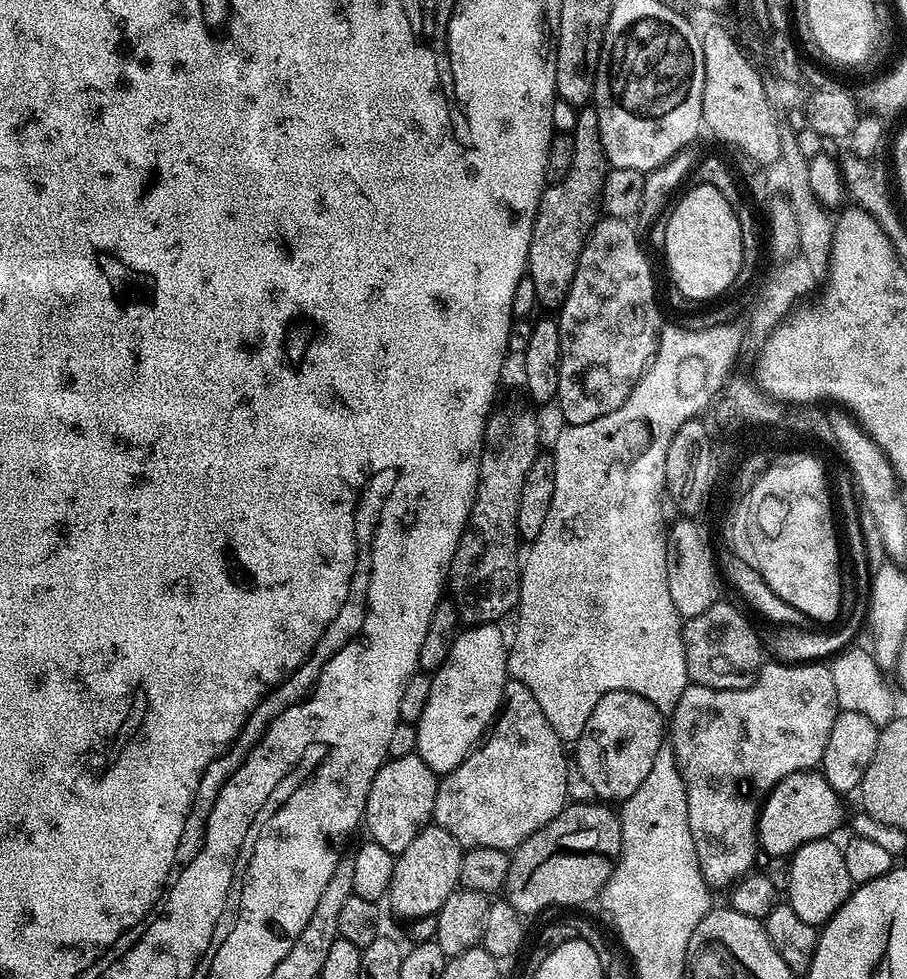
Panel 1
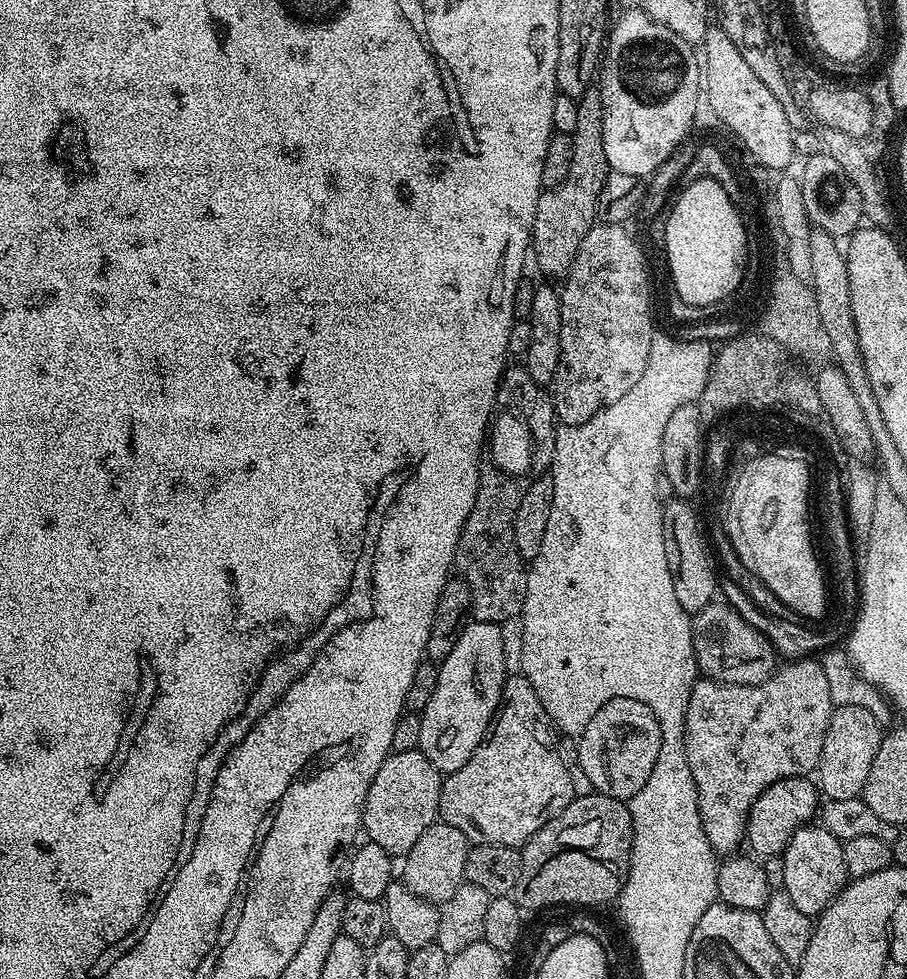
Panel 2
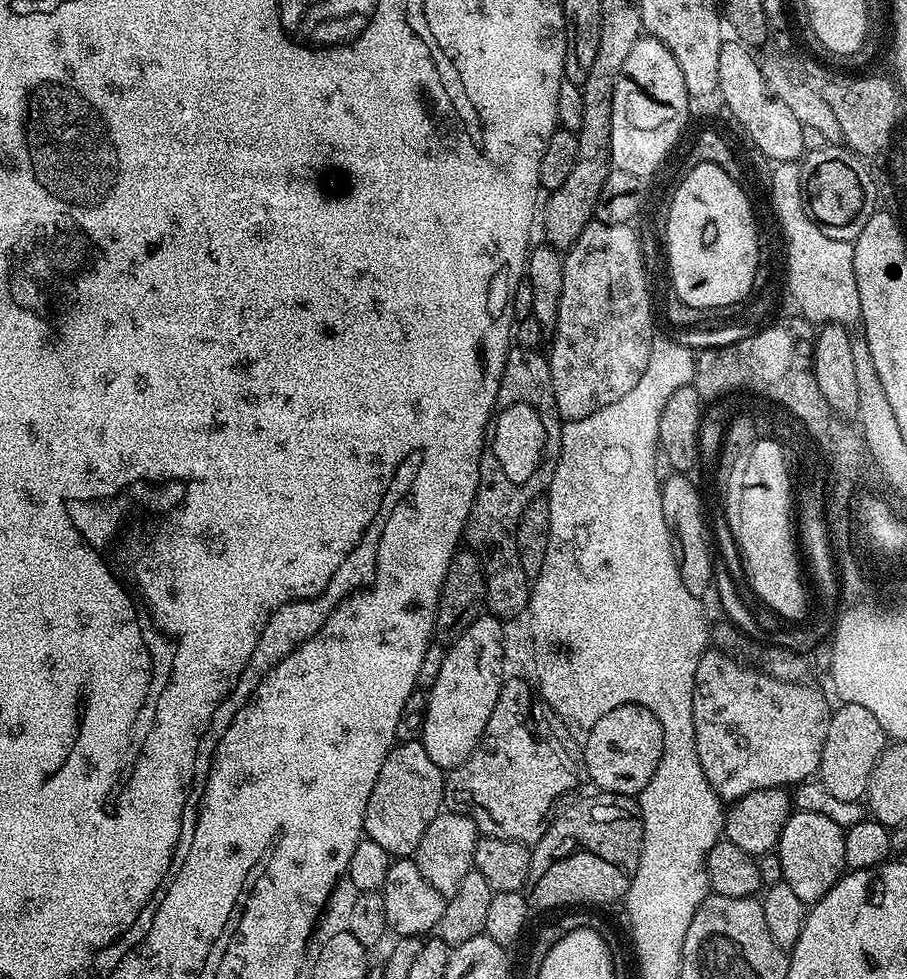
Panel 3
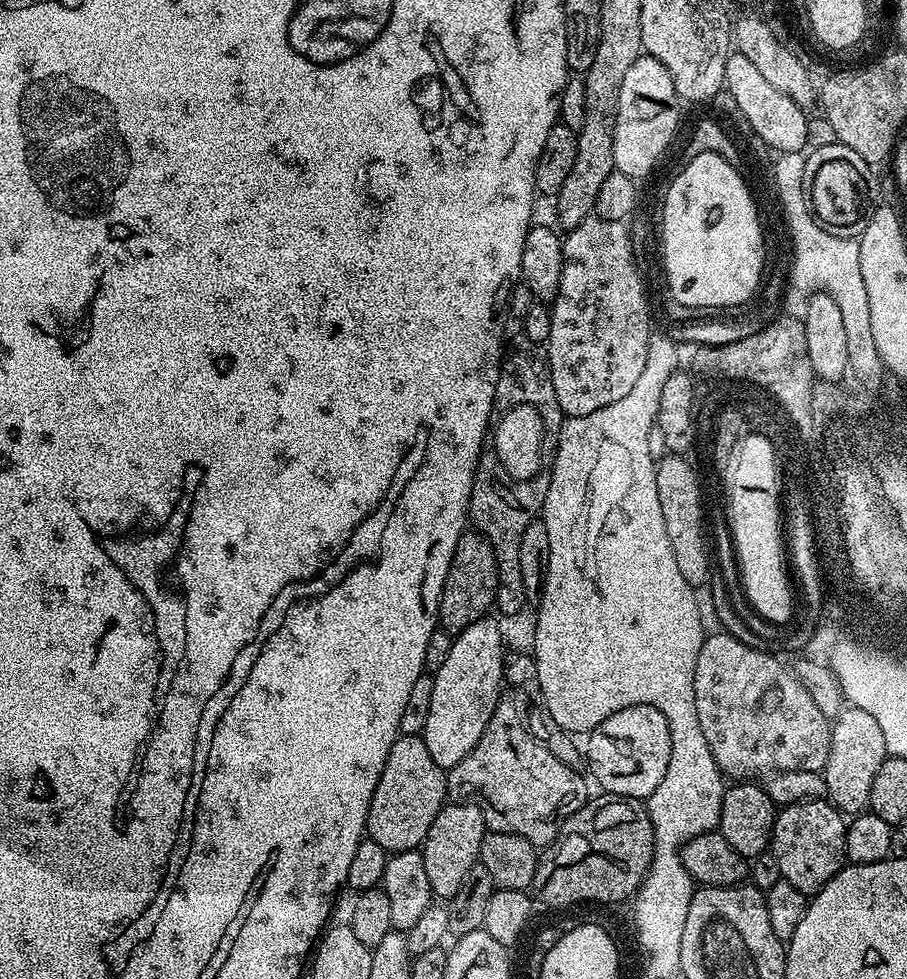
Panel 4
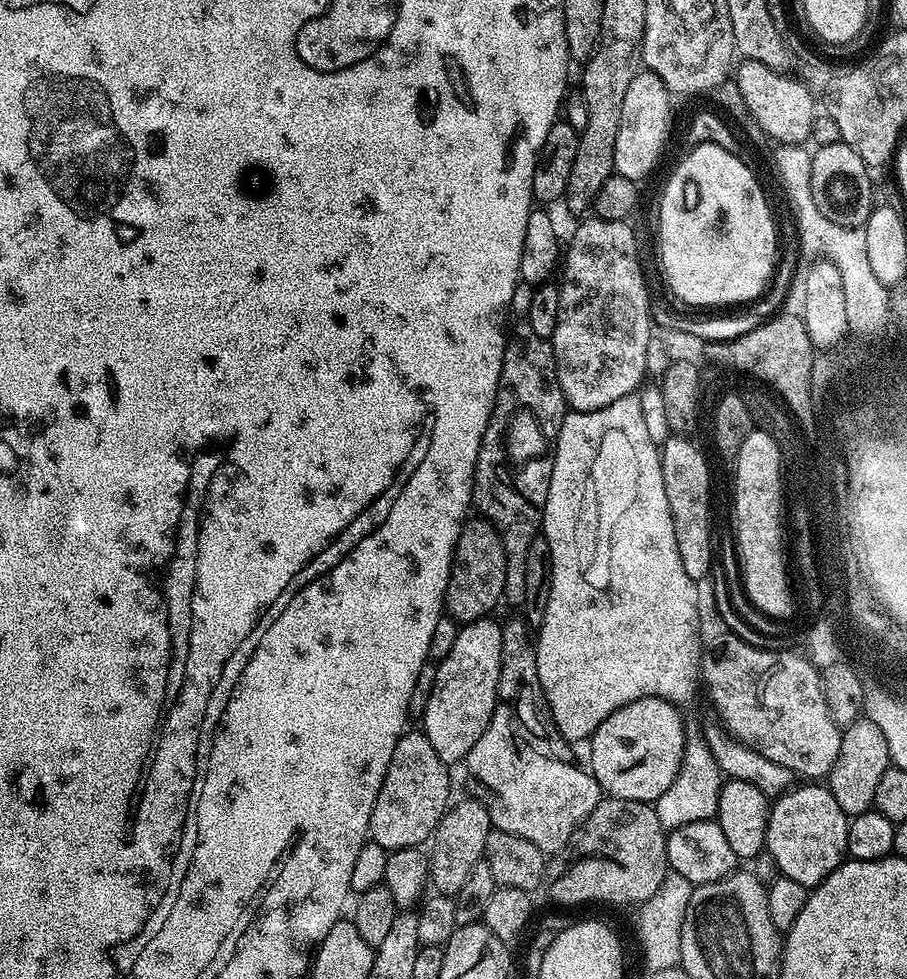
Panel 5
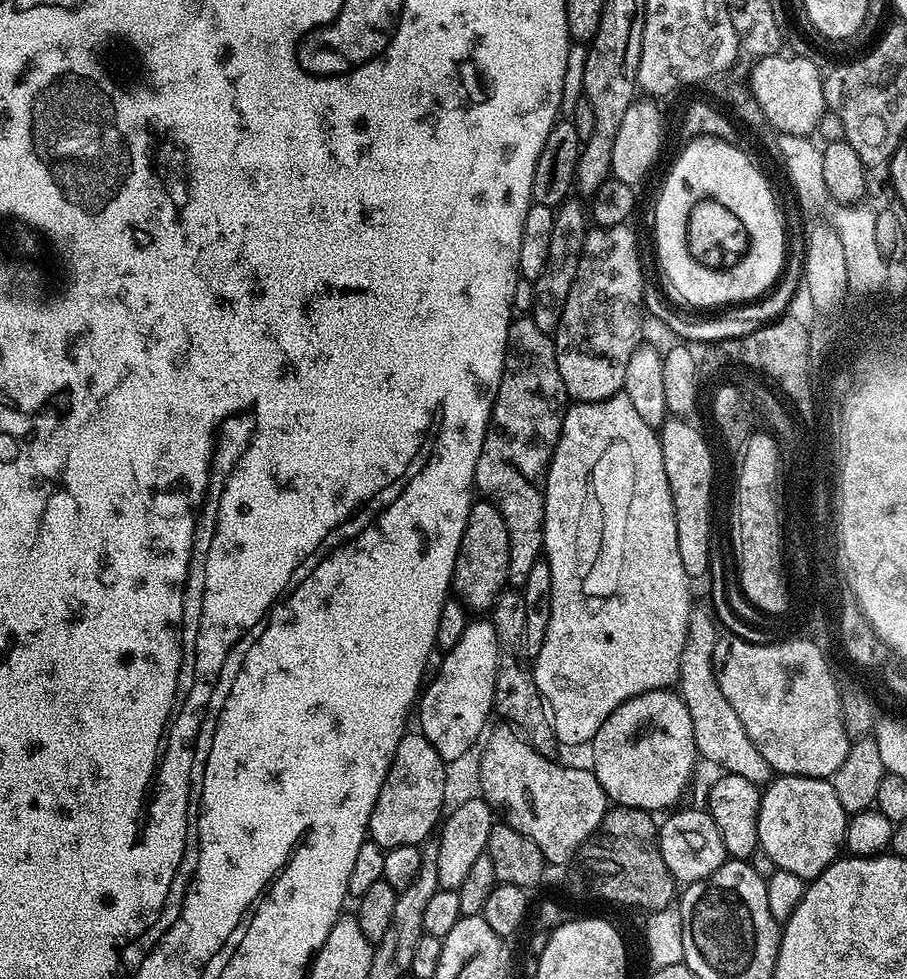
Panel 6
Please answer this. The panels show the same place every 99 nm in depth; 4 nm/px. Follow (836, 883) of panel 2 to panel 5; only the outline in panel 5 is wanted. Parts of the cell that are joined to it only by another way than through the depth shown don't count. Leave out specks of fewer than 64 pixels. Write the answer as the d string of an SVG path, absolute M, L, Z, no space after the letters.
M804 782L799 786L793 786L783 796L775 797L768 814L768 842L766 851L774 854L779 875L786 878L794 878L794 882L802 882L809 890L825 880L838 865L844 863L848 850L848 822L849 817L838 802L828 786L819 788L819 783Z

